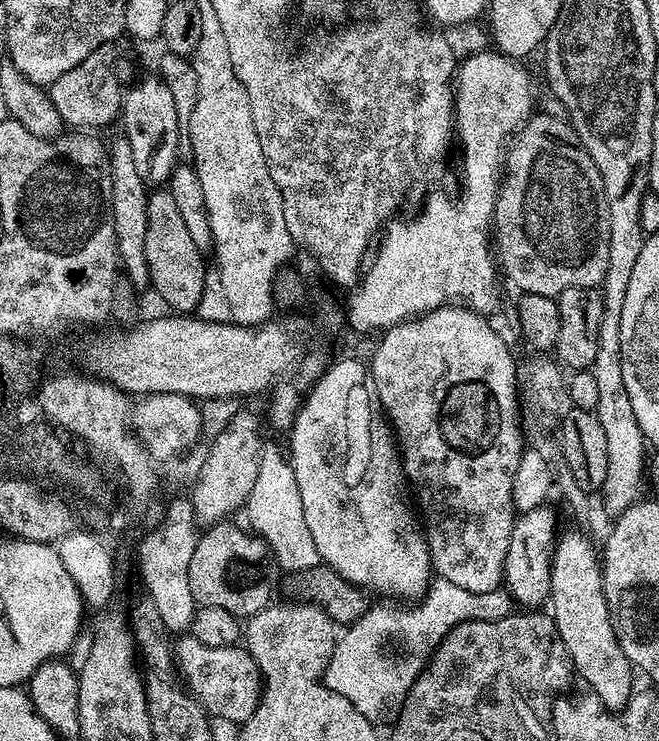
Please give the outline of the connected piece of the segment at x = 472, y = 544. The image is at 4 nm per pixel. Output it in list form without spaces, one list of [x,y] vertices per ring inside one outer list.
[[[445,306],[435,308],[425,316],[404,320],[387,329],[379,337],[380,345],[370,359],[372,387],[380,406],[395,435],[400,455],[404,462],[404,475],[407,483],[416,487],[416,496],[420,499],[418,512],[422,517],[423,527],[426,529],[428,553],[432,555],[432,567],[435,575],[449,579],[463,590],[472,592],[494,591],[501,587],[504,579],[504,563],[506,562],[506,546],[510,546],[510,534],[514,523],[514,509],[512,506],[512,491],[514,490],[514,474],[518,474],[518,462],[524,456],[526,445],[524,436],[520,433],[522,420],[518,415],[518,385],[516,383],[516,369],[518,360],[512,357],[510,349],[504,345],[504,340],[492,329],[487,315],[473,312],[471,308],[463,306]]]

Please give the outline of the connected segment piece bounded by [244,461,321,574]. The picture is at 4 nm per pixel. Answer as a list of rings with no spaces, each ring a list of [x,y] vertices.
[[[285,461],[277,466],[262,464],[244,508],[248,512],[249,527],[267,542],[281,571],[286,570],[288,574],[301,572],[321,563],[320,551],[317,550],[302,514],[302,496],[290,464]]]

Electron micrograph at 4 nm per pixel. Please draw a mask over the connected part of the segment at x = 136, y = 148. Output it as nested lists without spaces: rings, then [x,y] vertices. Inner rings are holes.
[[[156,74],[138,81],[131,88],[132,85],[122,96],[123,139],[130,142],[130,154],[134,154],[134,166],[138,170],[138,178],[142,178],[148,186],[167,185],[178,163],[176,155],[182,135],[173,95]]]

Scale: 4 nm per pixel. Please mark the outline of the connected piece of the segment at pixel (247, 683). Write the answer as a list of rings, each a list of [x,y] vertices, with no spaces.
[[[184,634],[174,644],[174,668],[184,681],[183,687],[200,703],[209,717],[220,720],[236,720],[243,722],[249,720],[254,714],[256,705],[260,703],[262,695],[262,677],[260,668],[254,662],[254,658],[243,647],[215,648],[214,646],[202,646],[198,638],[191,634]]]

